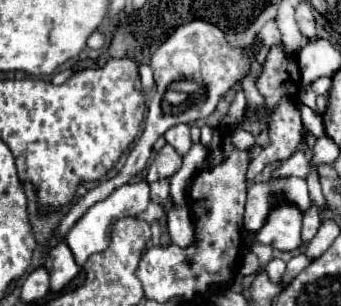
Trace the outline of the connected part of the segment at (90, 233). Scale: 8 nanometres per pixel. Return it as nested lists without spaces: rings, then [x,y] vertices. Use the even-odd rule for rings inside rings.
[[[140,180],[140,182],[130,182],[130,184],[124,184],[122,188],[118,188],[114,194],[110,194],[106,200],[94,204],[74,226],[72,230],[68,232],[66,236],[66,244],[68,248],[72,250],[72,256],[76,260],[78,266],[84,266],[84,262],[96,254],[96,252],[102,252],[108,248],[110,244],[110,232],[112,232],[112,224],[120,218],[126,218],[126,216],[138,216],[140,212],[146,210],[146,206],[150,204],[150,186],[146,180]]]

